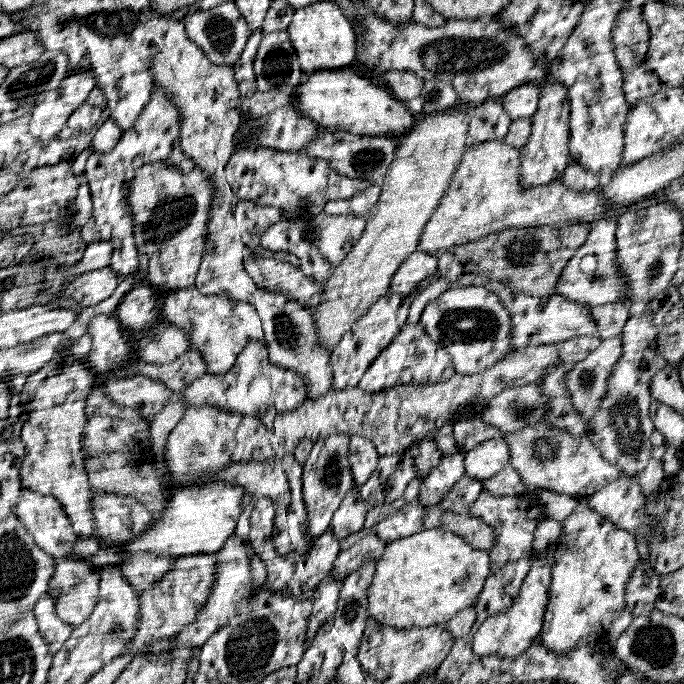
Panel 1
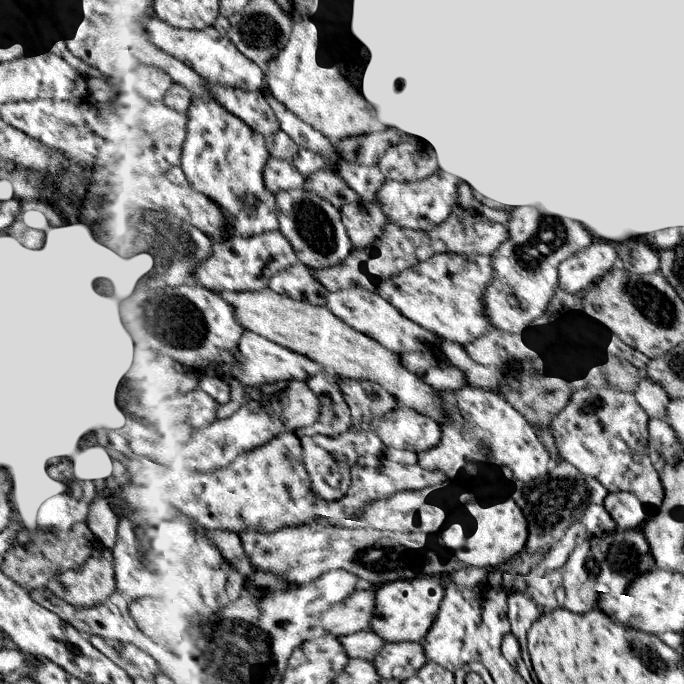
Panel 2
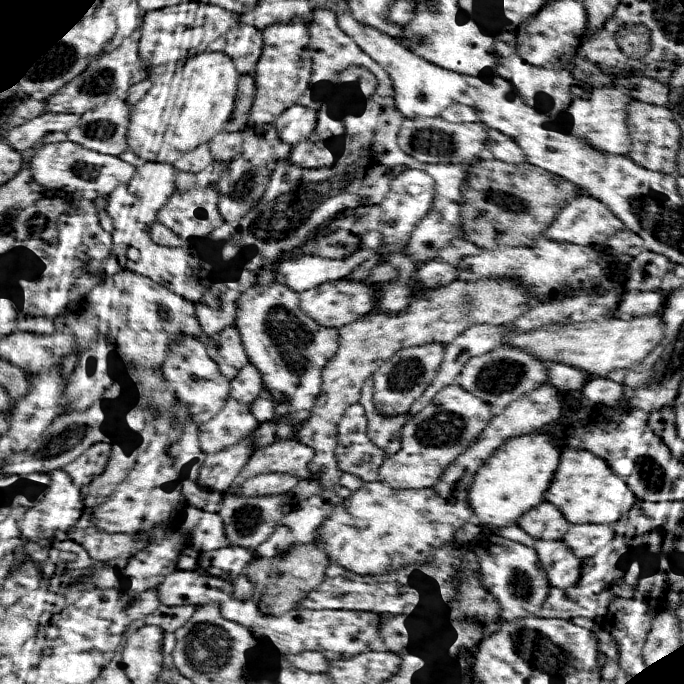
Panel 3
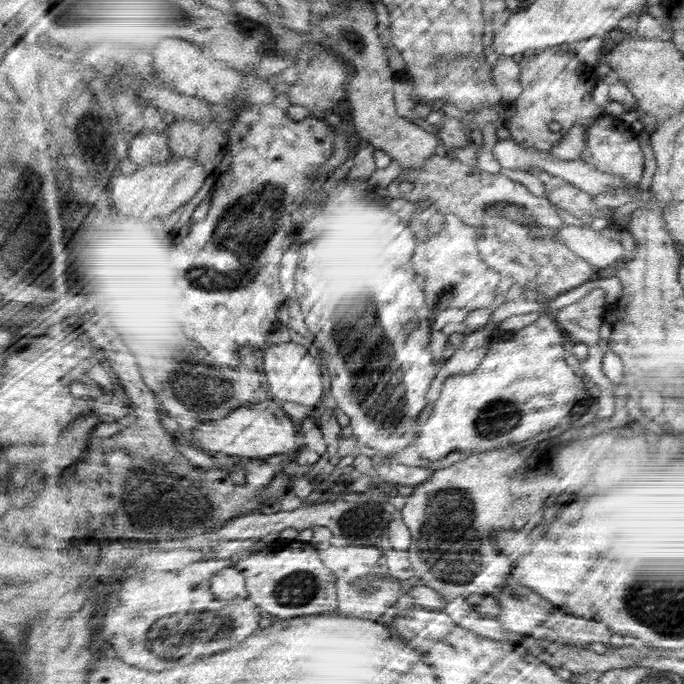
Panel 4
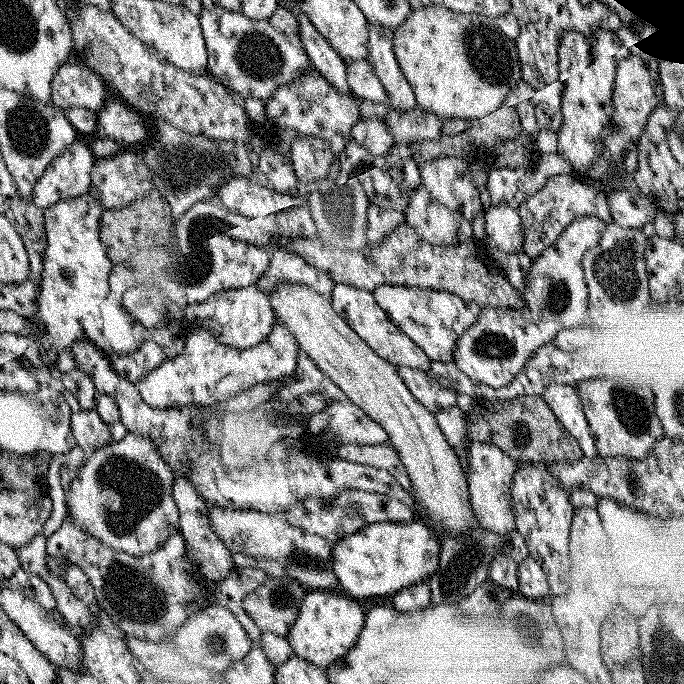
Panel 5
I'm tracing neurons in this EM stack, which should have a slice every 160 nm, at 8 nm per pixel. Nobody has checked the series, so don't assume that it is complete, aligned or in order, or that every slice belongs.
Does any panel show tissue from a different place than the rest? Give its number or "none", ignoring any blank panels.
4

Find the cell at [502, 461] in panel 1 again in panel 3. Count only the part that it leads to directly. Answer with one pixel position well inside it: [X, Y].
[295, 124]

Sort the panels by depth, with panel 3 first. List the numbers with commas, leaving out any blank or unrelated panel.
3, 1, 5, 2

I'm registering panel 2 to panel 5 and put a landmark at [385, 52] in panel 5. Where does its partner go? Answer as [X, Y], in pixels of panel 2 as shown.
[275, 84]

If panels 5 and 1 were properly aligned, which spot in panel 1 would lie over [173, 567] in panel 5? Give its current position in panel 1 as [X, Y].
[194, 136]

